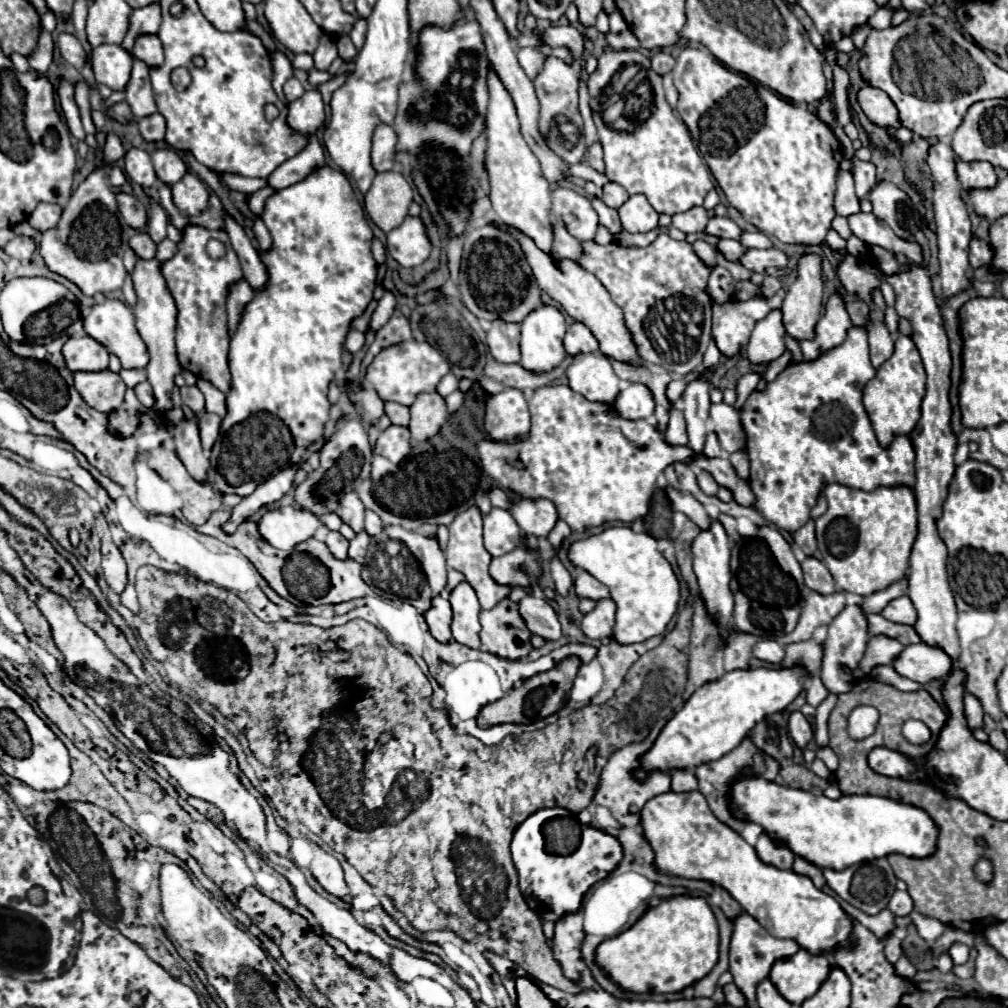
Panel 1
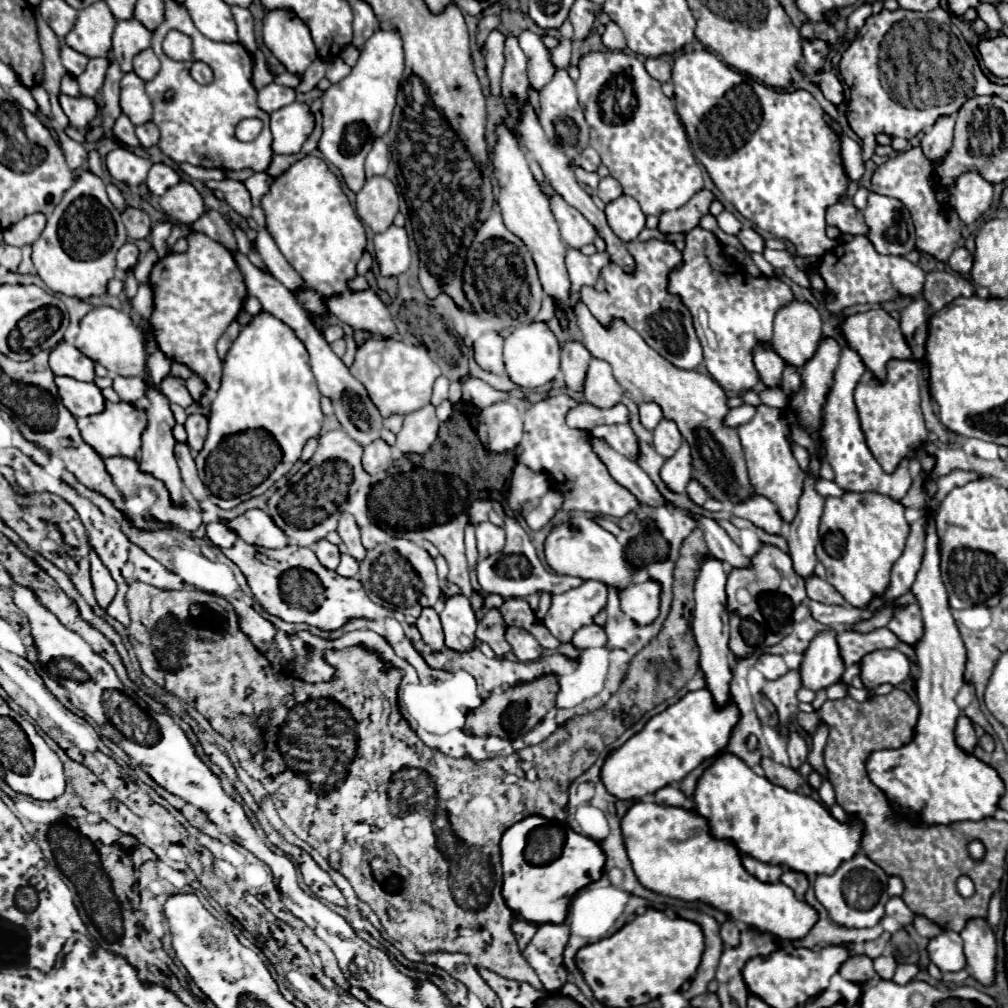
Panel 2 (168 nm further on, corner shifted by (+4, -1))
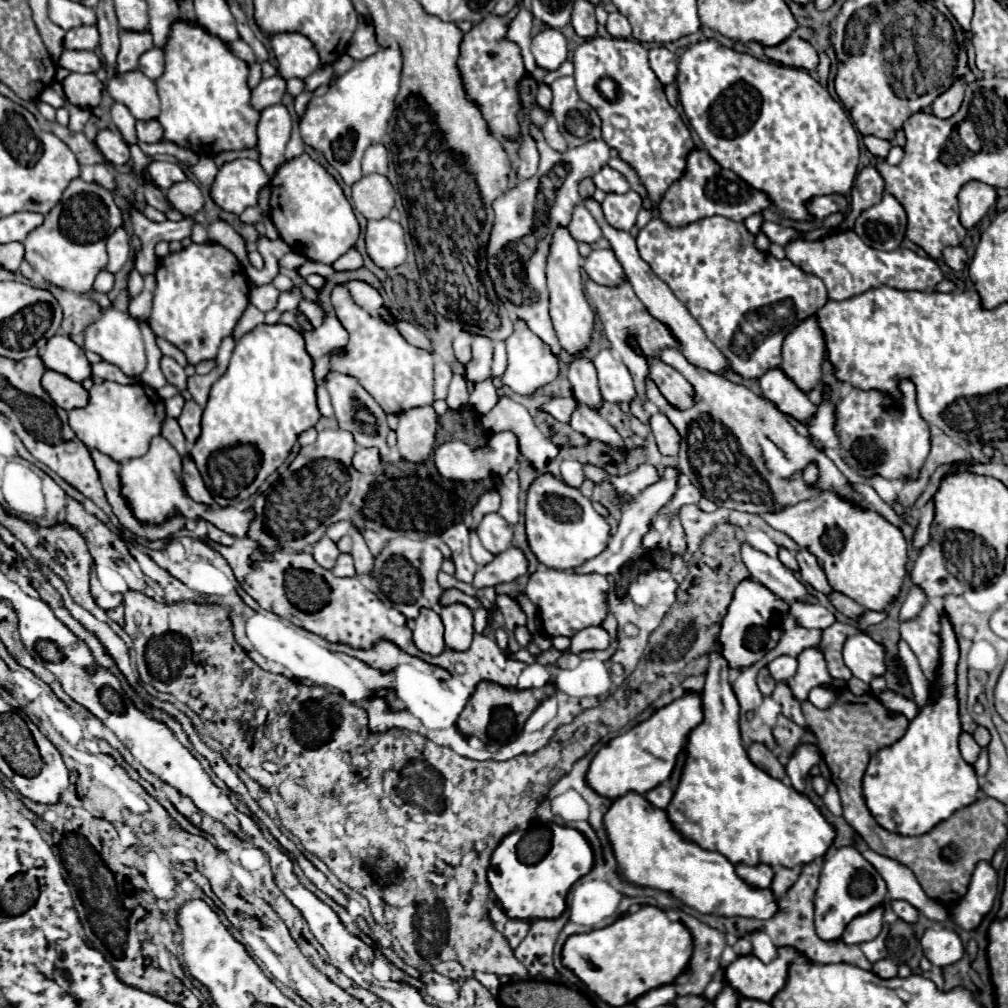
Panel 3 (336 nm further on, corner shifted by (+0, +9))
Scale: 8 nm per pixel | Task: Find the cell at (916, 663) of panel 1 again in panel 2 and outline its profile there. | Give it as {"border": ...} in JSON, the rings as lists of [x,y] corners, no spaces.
{"border":[[[892,648],[892,650],[876,650],[864,656],[860,678],[868,690],[874,690],[884,682],[898,686],[910,678],[910,672],[912,672],[910,660],[900,650]]]}

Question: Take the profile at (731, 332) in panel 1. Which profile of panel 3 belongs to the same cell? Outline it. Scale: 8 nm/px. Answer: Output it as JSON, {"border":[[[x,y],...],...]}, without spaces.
{"border":[[[708,216],[684,228],[668,228],[664,220],[652,218],[636,238],[640,258],[684,302],[706,336],[730,360],[732,370],[744,378],[762,378],[768,370],[780,368],[780,350],[788,332],[828,302],[818,276],[796,268],[788,258],[778,260],[770,252],[760,252],[754,240],[756,236],[742,222],[724,216]]]}

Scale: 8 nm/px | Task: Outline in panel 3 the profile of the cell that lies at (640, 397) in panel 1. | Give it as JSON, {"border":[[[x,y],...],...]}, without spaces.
{"border":[[[568,396],[568,398],[552,398],[552,400],[544,402],[544,404],[540,406],[540,410],[546,412],[546,414],[550,414],[552,418],[556,418],[558,422],[568,424],[570,414],[572,414],[572,410],[576,408],[576,404],[578,404],[578,402],[576,402],[576,398],[572,398],[572,396]]]}

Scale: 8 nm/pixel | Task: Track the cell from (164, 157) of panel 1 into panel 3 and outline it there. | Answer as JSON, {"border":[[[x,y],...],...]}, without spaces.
{"border":[[[152,160],[150,166],[148,166],[148,174],[152,178],[152,182],[158,186],[158,188],[164,188],[164,192],[180,182],[180,180],[186,180],[186,174],[182,170],[180,164],[172,164],[172,162],[160,162],[160,160]]]}

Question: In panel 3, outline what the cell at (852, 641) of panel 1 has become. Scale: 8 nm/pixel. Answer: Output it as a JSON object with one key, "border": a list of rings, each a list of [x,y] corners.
{"border":[[[808,648],[798,656],[798,672],[796,676],[790,680],[790,688],[792,694],[796,696],[796,700],[804,702],[808,698],[808,692],[820,684],[834,684],[840,686],[844,682],[832,680],[832,676],[828,674],[824,656],[816,650],[816,648]]]}

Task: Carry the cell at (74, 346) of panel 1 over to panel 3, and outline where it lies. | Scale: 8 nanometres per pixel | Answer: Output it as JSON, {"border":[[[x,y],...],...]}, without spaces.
{"border":[[[66,334],[52,336],[52,340],[48,340],[48,344],[46,344],[40,360],[44,362],[44,366],[48,370],[60,372],[74,382],[82,382],[92,374],[90,362],[86,360],[84,350],[78,344],[74,344],[70,340],[70,336],[66,336]]]}

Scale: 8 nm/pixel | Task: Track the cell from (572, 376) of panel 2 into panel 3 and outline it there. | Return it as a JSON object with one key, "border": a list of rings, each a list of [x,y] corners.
{"border":[[[578,356],[572,360],[572,364],[568,368],[568,380],[572,384],[572,392],[578,402],[590,406],[592,410],[598,410],[602,406],[604,400],[600,396],[596,368],[588,358]]]}

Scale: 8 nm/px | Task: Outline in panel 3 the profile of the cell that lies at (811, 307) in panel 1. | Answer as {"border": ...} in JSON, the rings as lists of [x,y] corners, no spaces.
{"border":[[[814,316],[798,324],[784,340],[780,368],[804,394],[822,384],[824,350],[824,336]]]}

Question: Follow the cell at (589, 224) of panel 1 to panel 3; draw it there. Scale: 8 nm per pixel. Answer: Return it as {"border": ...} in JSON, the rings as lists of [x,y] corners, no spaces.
{"border":[[[578,204],[574,208],[574,216],[568,226],[568,232],[576,242],[586,242],[590,246],[602,238],[600,226],[596,224],[596,220],[592,220],[592,214],[584,208],[584,204]]]}

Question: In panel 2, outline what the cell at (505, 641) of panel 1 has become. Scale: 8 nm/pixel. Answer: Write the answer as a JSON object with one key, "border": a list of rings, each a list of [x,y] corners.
{"border":[[[490,608],[484,618],[478,620],[476,638],[480,642],[486,642],[496,652],[496,656],[506,656],[512,650],[506,642],[506,622],[498,608]]]}

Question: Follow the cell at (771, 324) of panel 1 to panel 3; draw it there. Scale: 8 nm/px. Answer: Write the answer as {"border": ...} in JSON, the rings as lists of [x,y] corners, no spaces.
{"border":[[[780,368],[768,370],[760,378],[760,388],[764,398],[774,402],[780,412],[798,420],[800,424],[804,424],[804,420],[808,420],[808,416],[816,412],[816,406],[808,400],[808,396],[798,390],[796,384]]]}

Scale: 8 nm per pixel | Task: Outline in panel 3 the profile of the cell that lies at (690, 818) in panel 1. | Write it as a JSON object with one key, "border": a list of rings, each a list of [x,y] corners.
{"border":[[[628,792],[612,802],[604,814],[604,830],[618,864],[618,874],[634,886],[654,888],[672,894],[700,914],[770,918],[776,914],[776,898],[770,888],[750,888],[738,878],[734,866],[718,852],[702,850],[676,832],[664,810],[654,808],[636,792]]]}

